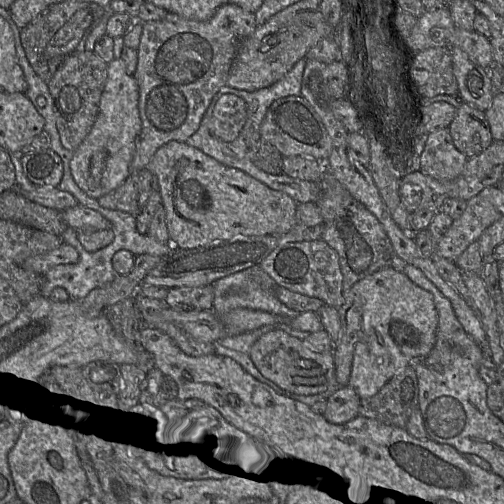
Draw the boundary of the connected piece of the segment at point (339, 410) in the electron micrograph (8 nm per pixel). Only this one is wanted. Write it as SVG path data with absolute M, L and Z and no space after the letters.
M349 385L341 387L326 400L323 418L330 424L344 424L358 416L360 400Z

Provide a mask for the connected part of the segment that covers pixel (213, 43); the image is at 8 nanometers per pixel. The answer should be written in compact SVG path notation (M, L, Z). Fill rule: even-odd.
M224 4L220 6L215 11L213 16L205 21L190 20L169 12L167 16L162 20L144 22L140 44L136 50L138 63L136 71L134 73L134 78L139 88L138 109L141 119L141 127L137 137L135 153L130 163L129 174L147 168L151 158L153 157L157 149L165 143L172 140L186 142L187 139L199 129L202 119L213 97L220 91L223 86L227 85L229 71L241 42L249 35L251 35L256 28L257 23L255 13L248 12L236 4Z

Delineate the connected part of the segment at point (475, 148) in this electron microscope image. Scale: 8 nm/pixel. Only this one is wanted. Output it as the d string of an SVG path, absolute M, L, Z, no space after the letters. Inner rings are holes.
M462 102L448 130L456 148L467 157L485 151L493 142L484 111Z

